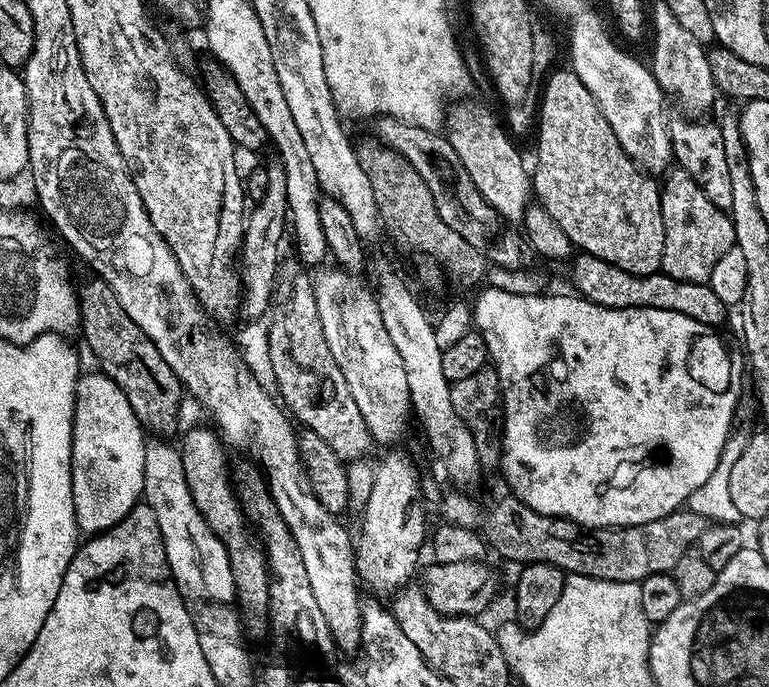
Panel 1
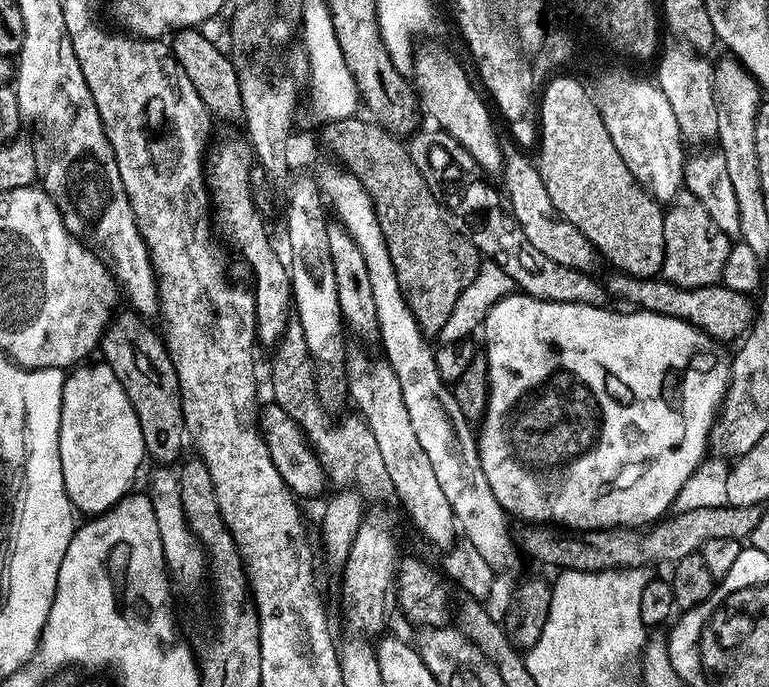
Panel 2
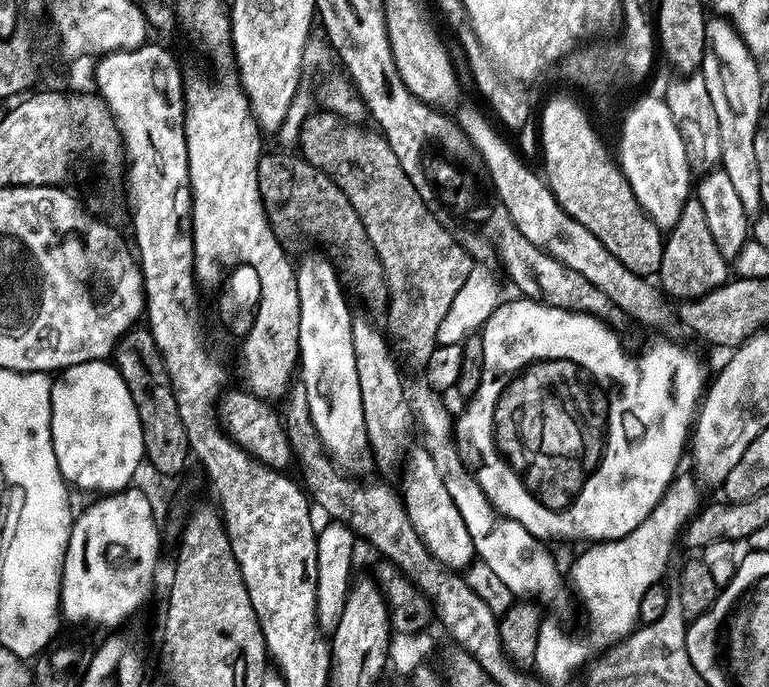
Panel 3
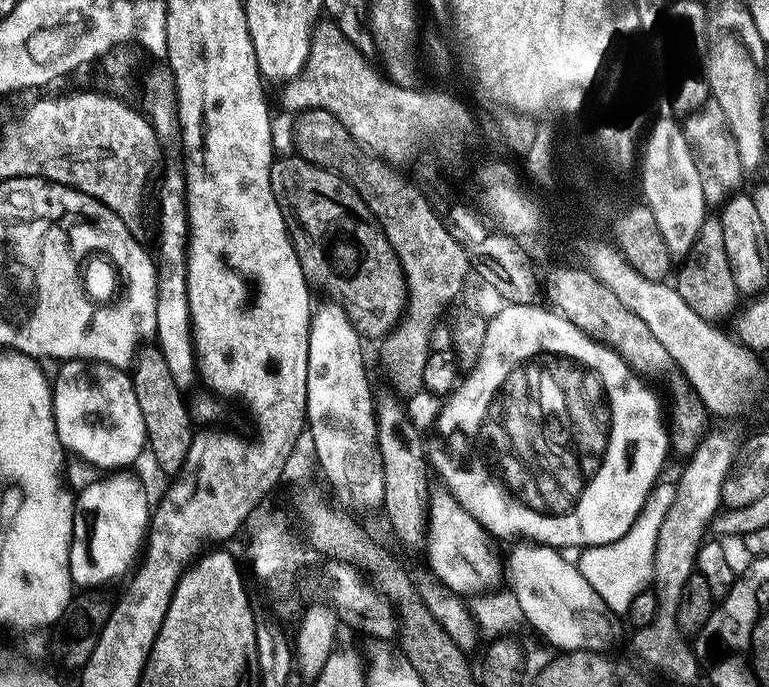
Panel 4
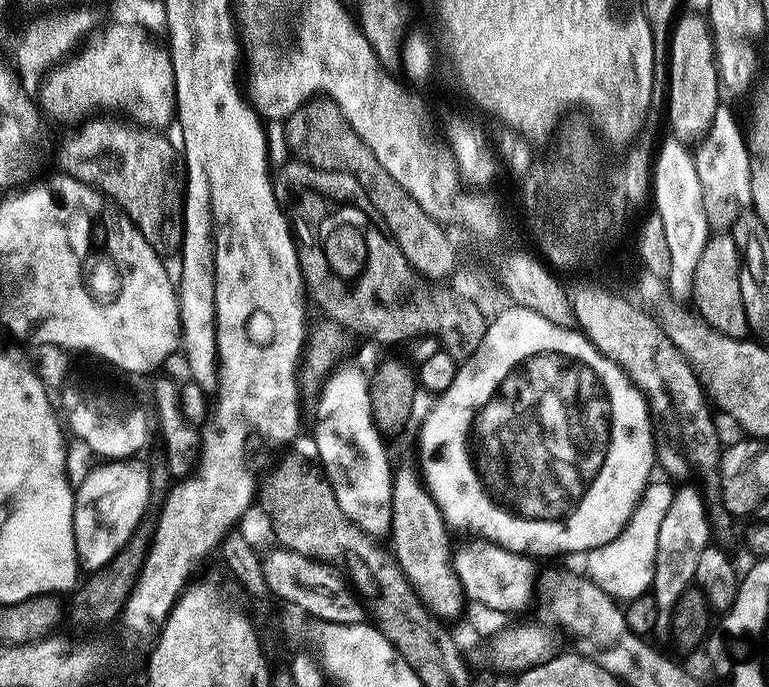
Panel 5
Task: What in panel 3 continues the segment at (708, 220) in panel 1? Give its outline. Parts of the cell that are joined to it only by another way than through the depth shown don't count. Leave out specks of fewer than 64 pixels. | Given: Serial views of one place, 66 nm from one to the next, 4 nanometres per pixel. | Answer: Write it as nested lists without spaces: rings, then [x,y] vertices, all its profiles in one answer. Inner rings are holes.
[[[696,198],[684,204],[682,214],[675,228],[667,233],[662,254],[662,266],[658,273],[658,284],[669,296],[677,296],[677,301],[697,300],[699,296],[710,294],[730,279],[730,264],[719,252],[710,234],[709,223],[703,208]]]

